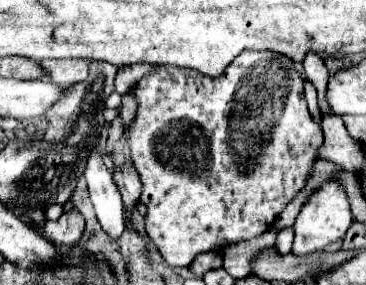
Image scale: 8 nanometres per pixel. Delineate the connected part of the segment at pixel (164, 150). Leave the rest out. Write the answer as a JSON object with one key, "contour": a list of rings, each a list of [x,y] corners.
{"contour":[[[243,52],[239,54],[221,76],[203,76],[201,72],[191,72],[183,68],[171,68],[167,64],[157,64],[153,70],[149,70],[135,86],[133,90],[137,98],[137,112],[127,130],[121,134],[121,138],[115,142],[111,150],[111,162],[113,166],[121,166],[125,162],[123,146],[129,146],[131,164],[135,172],[139,174],[139,180],[143,184],[139,204],[147,208],[145,216],[145,232],[149,240],[155,244],[163,260],[171,266],[189,266],[197,254],[203,252],[217,252],[217,244],[237,244],[243,240],[251,240],[255,236],[261,236],[267,232],[281,210],[299,194],[301,188],[305,188],[307,180],[311,178],[313,166],[319,158],[319,148],[323,144],[323,130],[319,124],[315,124],[309,116],[307,102],[303,96],[303,78],[299,72],[295,72],[293,62],[287,56],[275,56],[275,52]]]}

